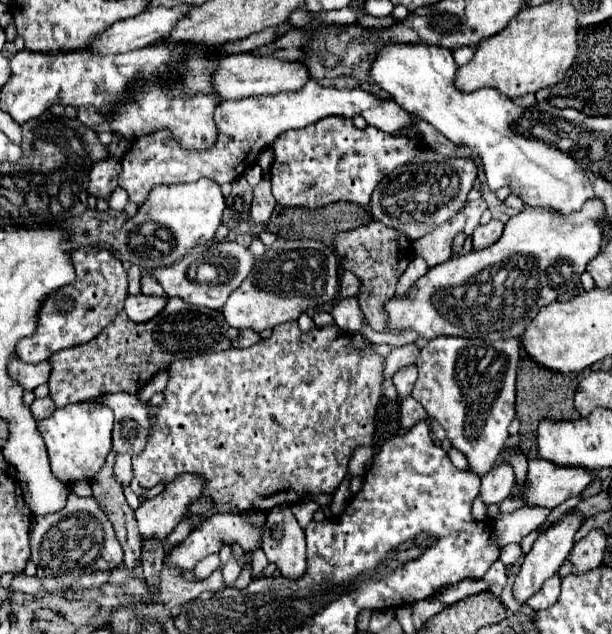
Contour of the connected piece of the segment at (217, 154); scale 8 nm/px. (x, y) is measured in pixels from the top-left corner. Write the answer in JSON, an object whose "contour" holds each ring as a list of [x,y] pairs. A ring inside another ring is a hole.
{"contour":[[[310,80],[298,92],[282,92],[274,96],[252,96],[252,98],[222,102],[214,112],[214,122],[218,126],[218,142],[210,150],[186,152],[178,148],[172,136],[164,130],[136,138],[130,150],[120,160],[122,172],[118,176],[118,186],[124,188],[128,192],[128,198],[140,206],[146,202],[146,196],[150,196],[150,190],[154,190],[160,184],[196,182],[204,176],[212,178],[218,184],[234,182],[250,168],[250,164],[256,162],[260,150],[264,146],[270,146],[276,140],[276,136],[280,136],[286,130],[306,128],[316,120],[334,114],[346,118],[360,114],[368,124],[374,124],[376,128],[388,134],[396,134],[404,126],[410,126],[408,112],[402,106],[398,106],[394,100],[382,100],[378,96],[372,96],[364,88],[336,90],[336,88],[324,88],[316,80]]]}

